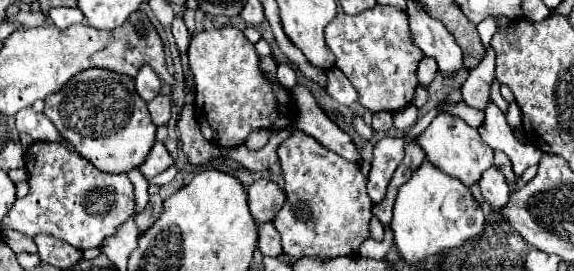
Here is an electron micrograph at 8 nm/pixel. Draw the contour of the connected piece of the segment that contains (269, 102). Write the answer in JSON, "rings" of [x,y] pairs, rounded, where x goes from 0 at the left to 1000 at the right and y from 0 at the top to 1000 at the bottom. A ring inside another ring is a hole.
{"rings":[[[362,96],[355,118],[338,125],[331,148],[328,177],[328,214],[331,214],[331,258],[338,273],[338,310],[341,310],[341,443],[348,458],[348,480],[359,517],[380,539],[415,539],[425,531],[436,487],[467,472],[467,480],[484,480],[498,472],[512,450],[512,399],[509,399],[509,354],[505,332],[498,332],[488,310],[477,310],[463,295],[453,258],[449,258],[449,199],[443,185],[443,162],[429,148],[422,111],[408,103],[387,103],[376,111]]]}

